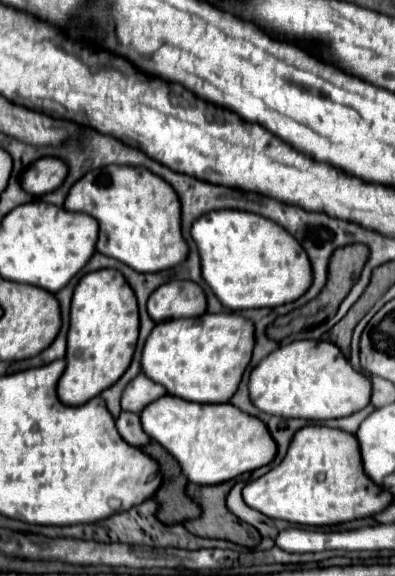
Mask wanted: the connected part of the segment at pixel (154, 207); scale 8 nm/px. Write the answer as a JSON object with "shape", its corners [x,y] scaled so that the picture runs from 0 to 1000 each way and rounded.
{"shape":[[[268,288],[208,306],[177,330],[162,361],[218,368],[253,389],[248,438],[294,448],[344,472],[405,472],[451,462],[476,444],[476,424],[456,396],[456,347],[420,313],[375,295],[375,319],[359,313],[365,292]]]}

